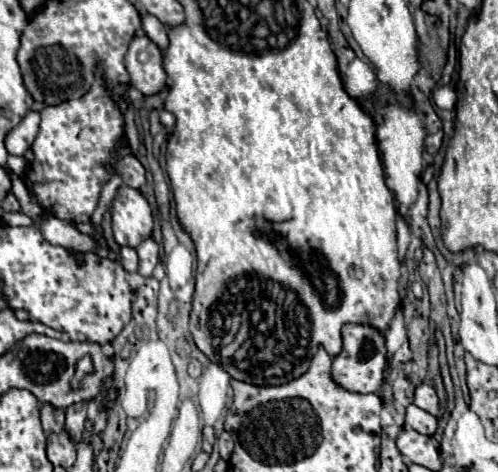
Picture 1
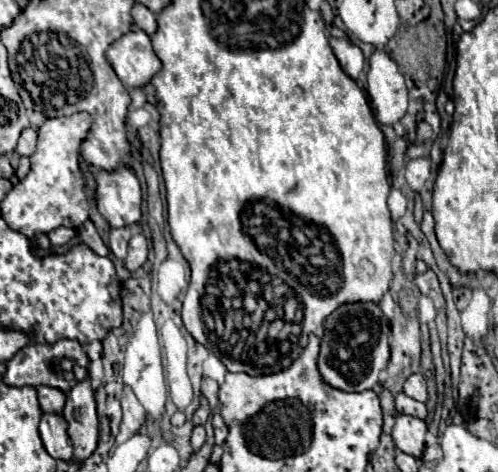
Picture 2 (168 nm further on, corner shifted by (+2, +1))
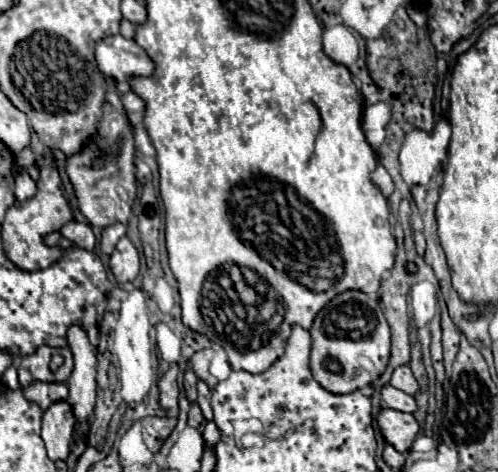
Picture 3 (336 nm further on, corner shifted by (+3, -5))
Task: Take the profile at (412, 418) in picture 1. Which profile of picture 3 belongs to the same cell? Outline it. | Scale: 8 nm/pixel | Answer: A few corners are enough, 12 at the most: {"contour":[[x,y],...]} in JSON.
{"contour":[[385,386],[381,400],[387,408],[413,414],[415,398]]}

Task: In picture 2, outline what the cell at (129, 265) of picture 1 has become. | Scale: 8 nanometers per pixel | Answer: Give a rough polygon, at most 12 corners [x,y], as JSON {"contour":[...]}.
{"contour":[[130,226],[110,230],[110,250],[116,258],[126,258]]}

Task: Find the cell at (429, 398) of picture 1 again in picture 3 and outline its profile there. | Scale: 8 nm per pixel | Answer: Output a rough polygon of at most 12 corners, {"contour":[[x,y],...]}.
{"contour":[[409,366],[395,368],[393,388],[415,396],[419,384]]}

